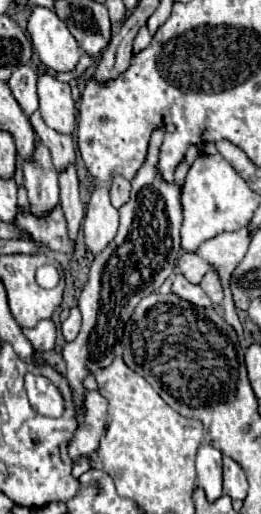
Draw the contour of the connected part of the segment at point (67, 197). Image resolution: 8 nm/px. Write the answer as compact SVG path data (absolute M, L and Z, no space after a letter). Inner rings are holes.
M69 166L63 174L59 174L59 188L61 188L61 208L67 218L69 238L75 240L79 226L85 218L85 208L79 198L79 180L77 180L75 166Z

